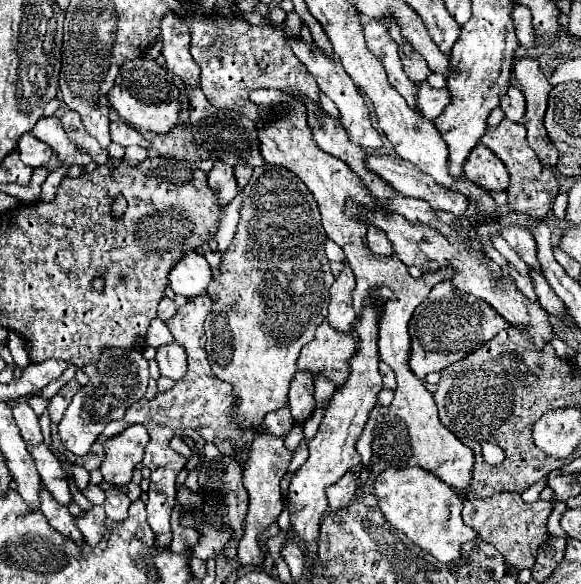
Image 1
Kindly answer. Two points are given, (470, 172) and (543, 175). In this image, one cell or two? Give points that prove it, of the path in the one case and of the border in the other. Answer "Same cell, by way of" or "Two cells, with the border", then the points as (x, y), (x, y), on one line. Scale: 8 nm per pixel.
Two cells, with the border (480, 143), (490, 148), (501, 158), (503, 164), (507, 167), (510, 174), (510, 186), (507, 191)

